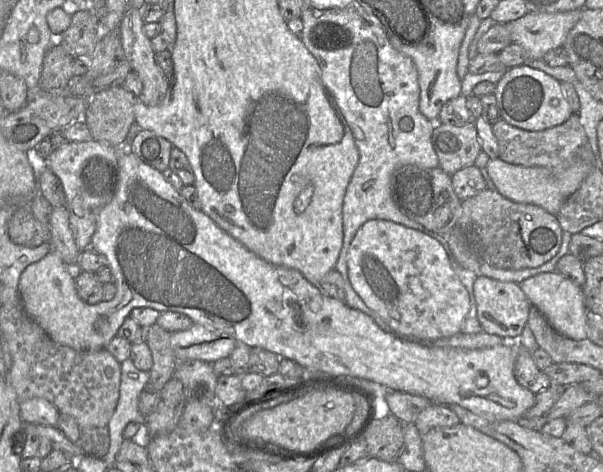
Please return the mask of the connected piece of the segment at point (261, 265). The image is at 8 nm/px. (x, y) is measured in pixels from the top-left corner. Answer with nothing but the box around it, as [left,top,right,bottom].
[18,147,535,421]

